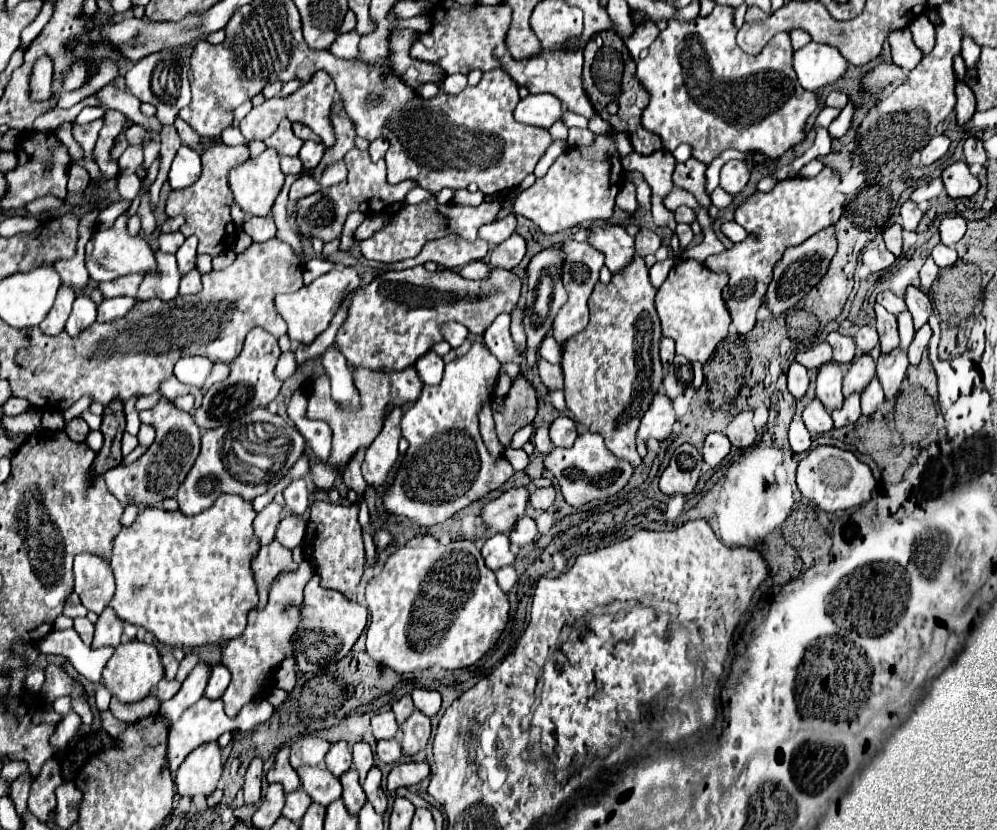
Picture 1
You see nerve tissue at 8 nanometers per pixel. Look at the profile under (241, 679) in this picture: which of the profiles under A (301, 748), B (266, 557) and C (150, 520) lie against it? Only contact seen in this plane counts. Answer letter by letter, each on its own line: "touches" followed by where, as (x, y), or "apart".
A: apart
B: touches (271, 586)
C: touches (243, 628)

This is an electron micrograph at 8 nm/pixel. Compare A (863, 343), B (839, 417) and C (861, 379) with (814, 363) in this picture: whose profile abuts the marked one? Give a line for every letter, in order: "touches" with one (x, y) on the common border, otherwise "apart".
A: apart
B: apart
C: apart

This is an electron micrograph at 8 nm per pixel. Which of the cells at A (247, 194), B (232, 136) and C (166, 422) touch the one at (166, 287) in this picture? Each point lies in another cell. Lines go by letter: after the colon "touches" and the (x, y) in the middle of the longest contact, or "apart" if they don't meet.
A: apart
B: apart
C: apart

